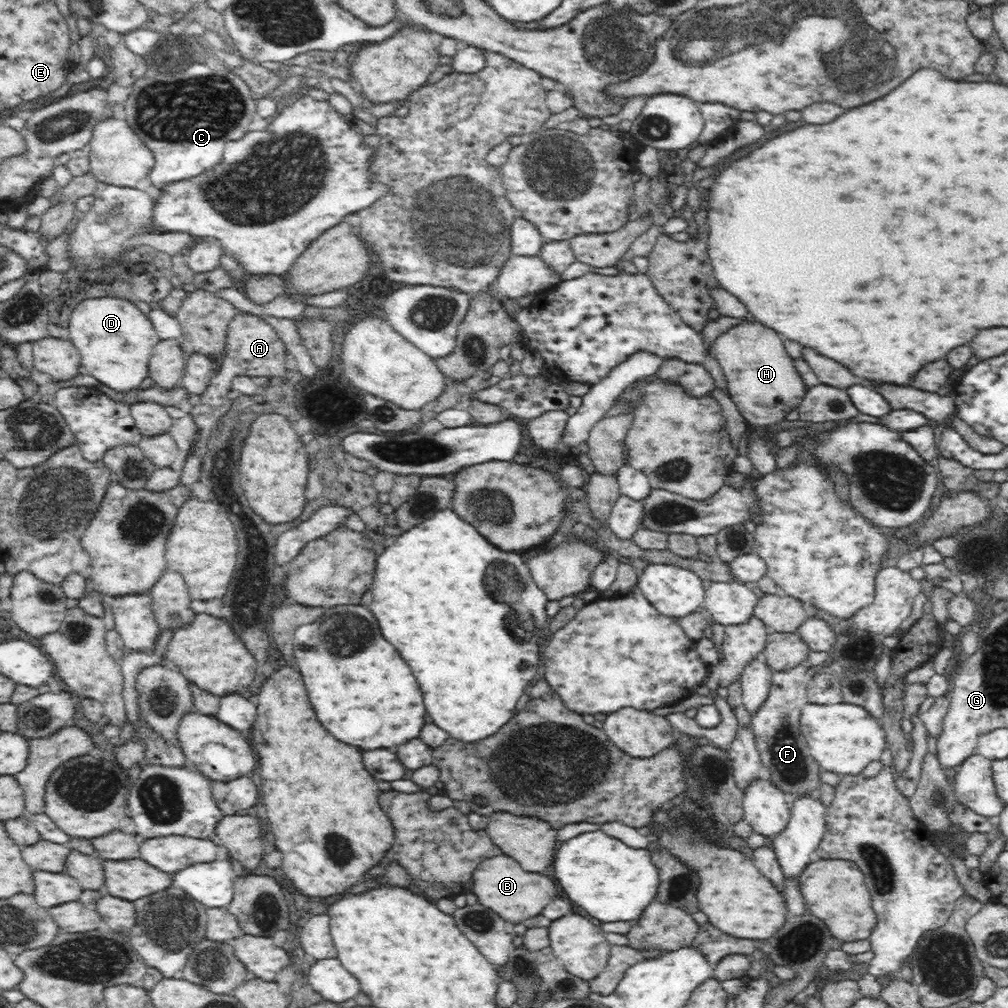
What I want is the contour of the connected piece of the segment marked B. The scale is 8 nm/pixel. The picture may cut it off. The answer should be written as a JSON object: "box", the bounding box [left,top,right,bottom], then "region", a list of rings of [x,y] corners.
{"box":[472,854,558,925],"region":[[[502,854],[502,856],[494,856],[490,860],[484,860],[478,866],[478,872],[474,872],[472,892],[478,898],[478,903],[515,925],[531,916],[540,914],[542,908],[546,904],[550,904],[550,900],[558,894],[558,888],[556,888],[554,880],[550,880],[542,874],[524,872],[514,858]]]}

